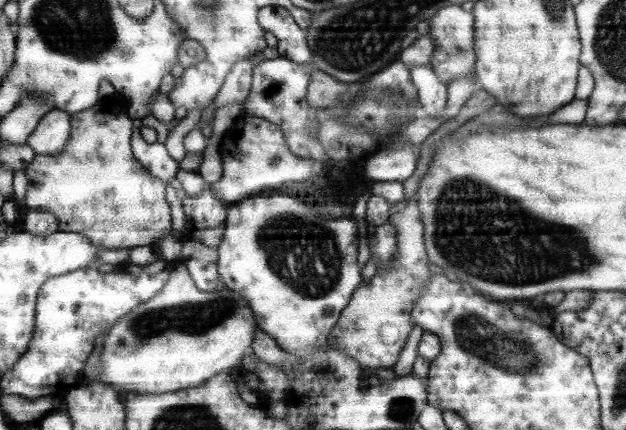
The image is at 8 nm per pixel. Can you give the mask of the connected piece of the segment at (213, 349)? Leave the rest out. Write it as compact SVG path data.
M179 264L173 268L169 281L165 284L164 289L162 289L160 293L149 299L149 302L146 302L144 305L141 304L141 306L138 306L135 310L129 312L129 315L119 321L110 331L110 334L106 337L105 348L101 355L101 359L103 359L103 374L100 377L100 381L108 384L113 383L113 387L123 391L125 394L127 391L165 393L168 391L179 391L190 387L200 386L202 383L208 382L209 379L216 377L217 374L238 369L242 359L244 359L246 354L252 350L254 337L256 337L258 328L259 325L256 315L253 315L249 303L245 301L245 298L240 293L231 291L227 287L211 292L201 291L196 287L192 276L189 275L188 267L185 264Z

